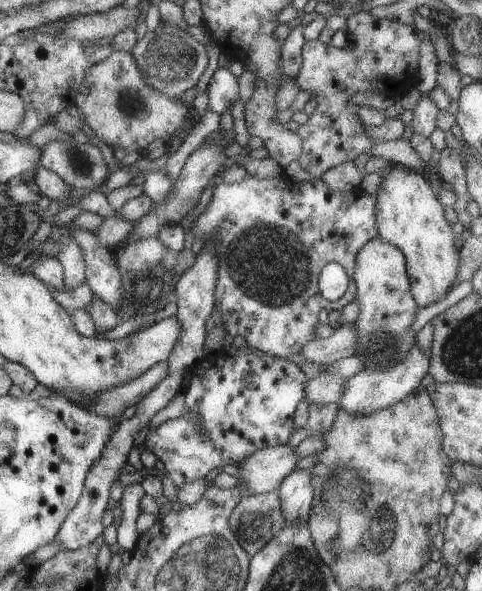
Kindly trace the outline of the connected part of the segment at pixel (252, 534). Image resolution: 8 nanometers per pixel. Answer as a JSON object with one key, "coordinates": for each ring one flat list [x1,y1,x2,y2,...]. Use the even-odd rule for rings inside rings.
{"coordinates":[[275,490,240,499,229,515,229,526,240,547,253,556,285,527,281,499]]}

